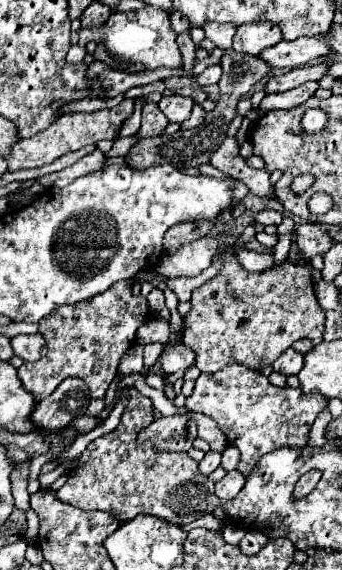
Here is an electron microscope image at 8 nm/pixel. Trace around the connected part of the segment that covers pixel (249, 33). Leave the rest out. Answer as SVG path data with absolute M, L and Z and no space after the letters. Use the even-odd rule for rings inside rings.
M248 23L236 29L232 37L232 49L238 53L258 55L262 49L282 41L282 31L274 23Z

